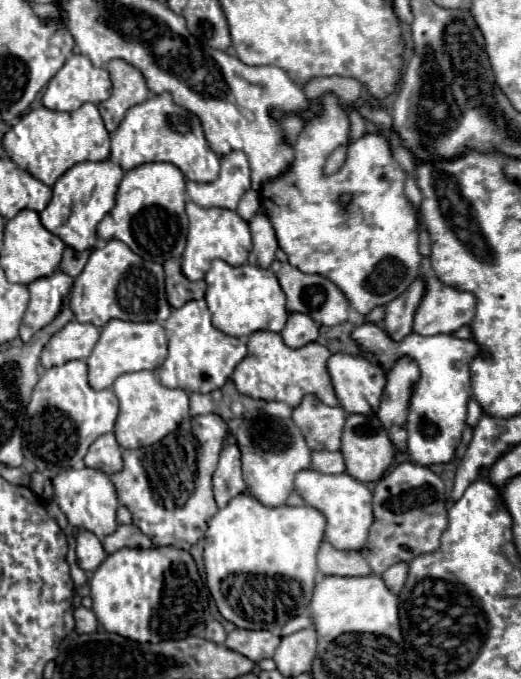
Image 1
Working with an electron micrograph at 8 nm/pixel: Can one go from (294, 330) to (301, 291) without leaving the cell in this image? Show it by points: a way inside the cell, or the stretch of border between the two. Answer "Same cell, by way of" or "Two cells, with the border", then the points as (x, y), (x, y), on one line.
Two cells, with the border (290, 313), (300, 312), (309, 315), (311, 316), (311, 318), (313, 318), (313, 320), (315, 320), (315, 322), (318, 325), (320, 325), (320, 327)

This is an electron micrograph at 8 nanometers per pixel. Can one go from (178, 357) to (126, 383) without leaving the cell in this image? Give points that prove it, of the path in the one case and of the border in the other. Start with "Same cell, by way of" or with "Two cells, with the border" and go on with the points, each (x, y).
Two cells, with the border (156, 371), (163, 386), (185, 390)

